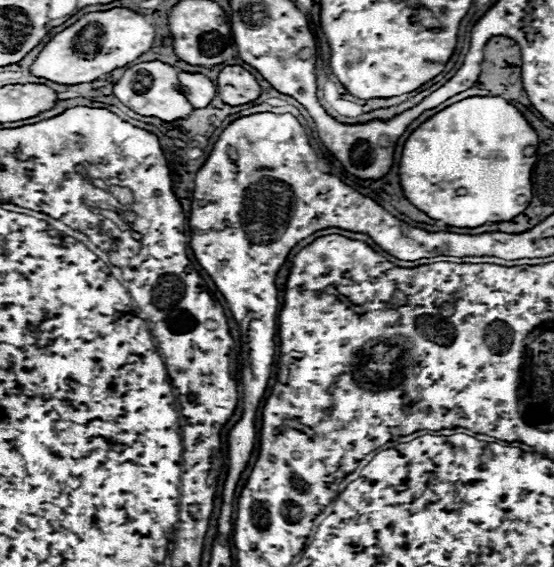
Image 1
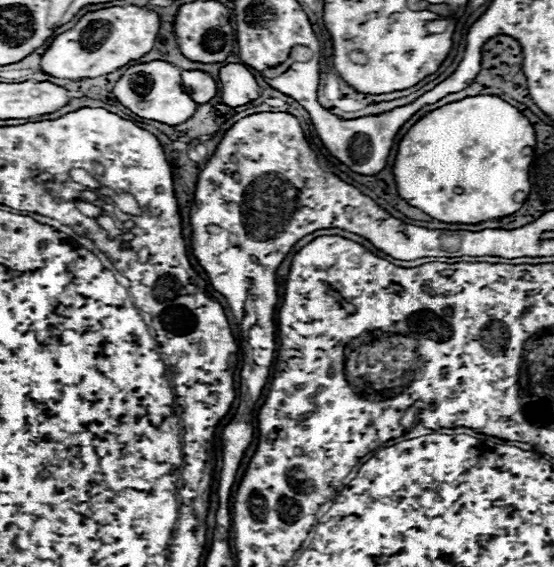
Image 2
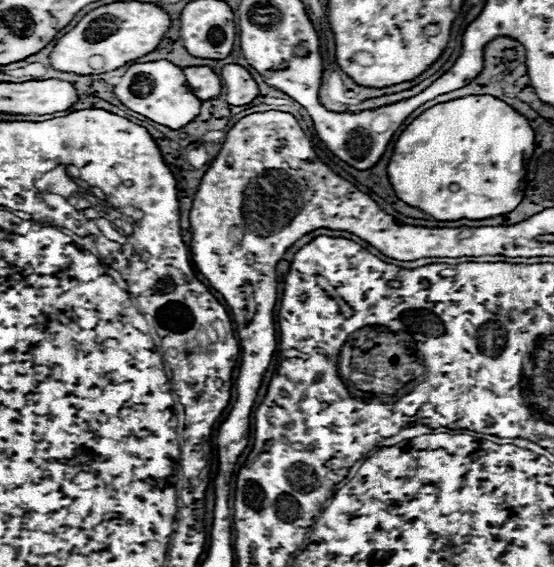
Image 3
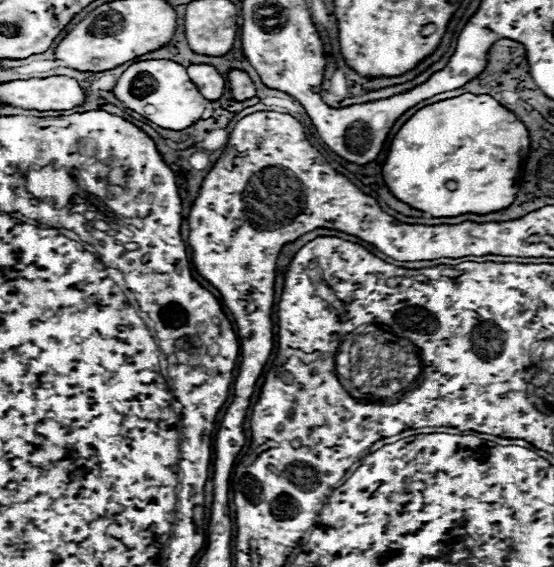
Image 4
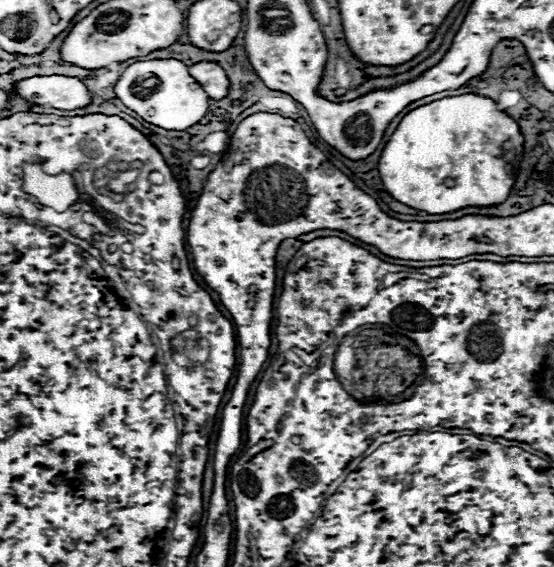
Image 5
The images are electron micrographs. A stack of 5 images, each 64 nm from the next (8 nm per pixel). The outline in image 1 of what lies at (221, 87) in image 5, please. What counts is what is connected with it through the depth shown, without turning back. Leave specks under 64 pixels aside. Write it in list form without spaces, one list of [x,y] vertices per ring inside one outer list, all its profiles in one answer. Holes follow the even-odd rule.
[[[180,72],[180,88],[184,90],[184,96],[188,102],[192,102],[194,108],[204,108],[212,102],[216,96],[216,86],[202,74],[190,74],[190,72]]]

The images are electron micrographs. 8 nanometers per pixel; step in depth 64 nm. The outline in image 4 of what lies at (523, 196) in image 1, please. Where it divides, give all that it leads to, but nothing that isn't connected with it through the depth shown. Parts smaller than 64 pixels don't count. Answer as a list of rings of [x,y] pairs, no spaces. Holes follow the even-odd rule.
[[[462,94],[462,96],[448,98],[448,100],[436,102],[436,104],[430,104],[430,106],[426,106],[426,108],[418,110],[418,112],[398,130],[398,134],[394,136],[394,140],[392,140],[392,144],[390,144],[390,152],[388,152],[386,164],[382,166],[382,176],[384,176],[386,186],[390,188],[390,192],[392,192],[398,200],[402,200],[404,204],[408,204],[408,206],[412,206],[412,208],[416,208],[416,210],[430,212],[434,218],[450,218],[450,216],[460,216],[460,214],[490,214],[490,212],[508,208],[508,206],[516,200],[520,164],[522,164],[522,160],[528,158],[528,152],[530,152],[530,134],[528,134],[528,128],[524,126],[522,120],[516,118],[514,112],[510,112],[508,108],[504,108],[498,100],[494,100],[494,98],[488,96],[488,94]],[[450,180],[454,180],[454,182],[458,184],[456,190],[448,190],[448,188],[446,188],[446,182],[450,182]]]

